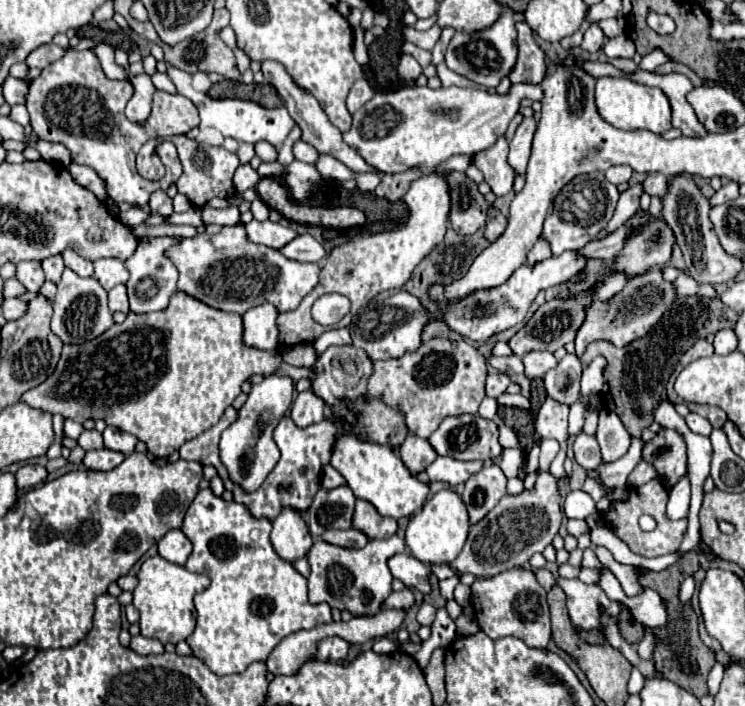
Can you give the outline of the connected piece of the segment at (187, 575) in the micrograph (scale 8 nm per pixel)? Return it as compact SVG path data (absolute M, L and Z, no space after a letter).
M160 556L144 560L138 572L138 586L132 592L134 594L132 604L140 612L140 634L146 638L154 638L162 644L166 642L178 644L186 640L196 628L196 606L192 598L208 584L210 578L206 574L188 572L184 566L170 564Z

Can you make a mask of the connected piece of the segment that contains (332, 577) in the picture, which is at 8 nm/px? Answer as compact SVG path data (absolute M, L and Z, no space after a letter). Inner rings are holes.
M392 536L388 540L370 540L364 548L342 548L330 542L316 540L308 552L310 576L308 576L308 598L312 604L326 602L332 608L348 610L356 616L376 614L382 608L384 598L392 592L393 576L386 560L398 552L408 552L404 538ZM340 576L340 582L338 582ZM340 584L340 592L338 592Z

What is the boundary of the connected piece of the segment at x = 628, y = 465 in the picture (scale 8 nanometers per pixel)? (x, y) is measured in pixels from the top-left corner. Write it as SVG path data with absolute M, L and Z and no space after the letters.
M632 438L630 450L622 460L616 460L612 464L602 466L602 474L604 474L604 482L608 488L618 488L618 486L626 486L626 480L630 476L630 472L638 466L638 462L642 460L642 450L644 450L646 442L642 438Z

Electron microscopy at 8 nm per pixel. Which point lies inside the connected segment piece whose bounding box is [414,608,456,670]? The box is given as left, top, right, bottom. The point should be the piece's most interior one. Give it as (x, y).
(443, 630)

